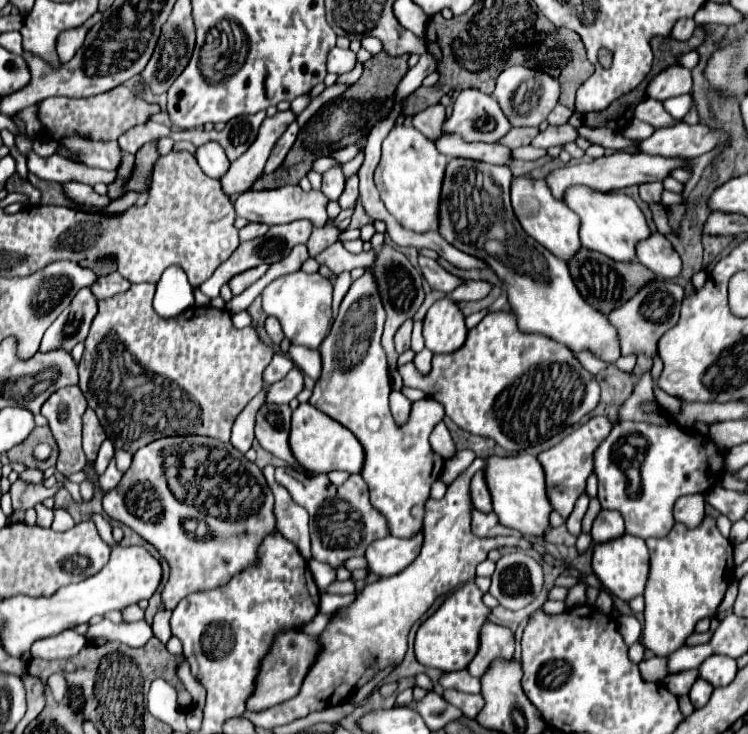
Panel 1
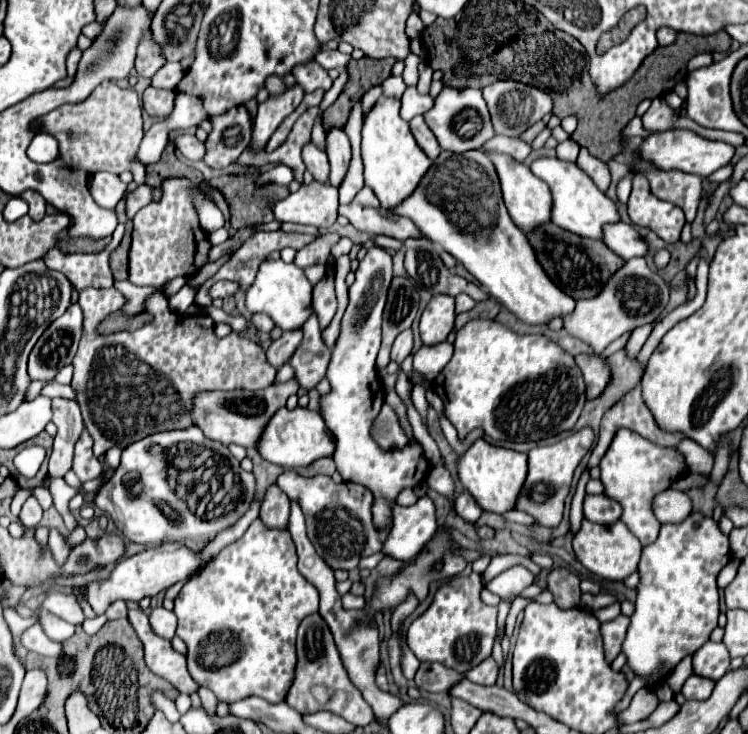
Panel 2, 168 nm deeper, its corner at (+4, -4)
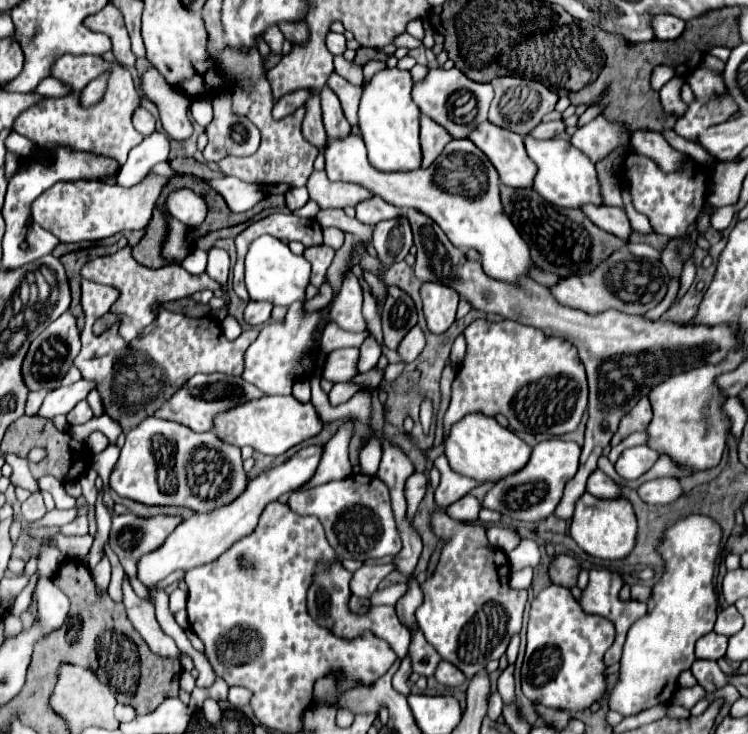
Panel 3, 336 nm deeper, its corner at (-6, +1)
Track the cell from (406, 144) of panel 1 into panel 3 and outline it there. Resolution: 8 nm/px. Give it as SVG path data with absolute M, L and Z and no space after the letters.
M381 69L365 85L359 101L359 129L369 151L369 163L381 171L411 171L421 167L419 107L411 101L411 71Z

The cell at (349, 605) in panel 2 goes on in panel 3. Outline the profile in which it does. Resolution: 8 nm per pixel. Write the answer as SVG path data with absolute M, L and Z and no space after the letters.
M387 563L387 565L365 565L365 567L359 567L355 573L353 573L353 579L351 579L351 593L357 595L357 597L365 597L369 599L373 595L373 591L377 589L379 581L391 573L395 567L393 563Z

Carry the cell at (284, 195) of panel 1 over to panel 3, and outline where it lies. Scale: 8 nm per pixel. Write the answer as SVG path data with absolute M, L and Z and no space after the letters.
M313 171L307 181L309 197L319 203L321 209L343 209L347 205L355 207L357 203L371 197L371 193L357 185L345 181L329 181L323 171Z

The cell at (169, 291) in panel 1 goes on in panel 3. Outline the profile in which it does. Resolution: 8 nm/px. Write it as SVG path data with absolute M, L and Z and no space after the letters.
M193 249L187 257L185 257L185 261L181 263L189 273L193 273L193 275L199 275L199 273L203 273L205 271L205 265L207 265L207 251L203 251L203 249Z

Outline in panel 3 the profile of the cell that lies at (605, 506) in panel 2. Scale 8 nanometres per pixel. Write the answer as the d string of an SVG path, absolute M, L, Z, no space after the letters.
M595 469L595 471L589 475L587 491L593 493L595 497L619 497L619 495L621 495L621 491L619 491L619 487L615 485L615 481L613 481L611 477L607 477L601 469Z

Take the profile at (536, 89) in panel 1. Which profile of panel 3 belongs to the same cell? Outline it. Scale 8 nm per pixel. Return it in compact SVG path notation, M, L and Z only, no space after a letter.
M497 77L495 81L491 81L491 85L495 89L495 97L491 101L489 121L519 135L527 135L529 131L533 131L541 123L543 115L555 109L555 103L559 99L557 93L549 91L545 85L521 77Z

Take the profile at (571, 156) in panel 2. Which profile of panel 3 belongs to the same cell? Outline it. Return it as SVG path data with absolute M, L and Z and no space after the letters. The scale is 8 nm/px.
M603 115L595 117L591 123L583 125L573 137L571 143L585 151L589 155L589 159L593 163L605 159L611 151L619 149L619 147L627 147L631 141L631 133L627 133L629 127L621 125L621 123L611 123L603 119Z

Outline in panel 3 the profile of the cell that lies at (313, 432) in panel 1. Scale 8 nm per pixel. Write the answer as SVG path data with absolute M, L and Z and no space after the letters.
M263 395L259 399L217 413L213 419L213 431L217 439L227 445L249 445L263 455L281 455L293 445L315 437L321 431L321 421L311 403L299 403L293 395Z

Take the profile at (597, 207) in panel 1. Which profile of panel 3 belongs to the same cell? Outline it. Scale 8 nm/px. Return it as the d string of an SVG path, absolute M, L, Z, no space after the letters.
M531 133L525 137L525 149L531 161L537 165L537 175L533 179L533 189L547 201L559 207L581 207L583 203L603 203L599 193L599 181L595 173L595 165L589 157L573 147L565 139L535 139Z

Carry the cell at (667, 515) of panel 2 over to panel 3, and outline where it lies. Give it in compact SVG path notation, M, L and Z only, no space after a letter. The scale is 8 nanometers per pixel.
M657 477L639 485L637 495L649 505L665 505L681 495L681 485L673 477Z

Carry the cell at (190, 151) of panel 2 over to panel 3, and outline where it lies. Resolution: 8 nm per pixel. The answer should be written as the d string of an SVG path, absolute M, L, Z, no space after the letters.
M155 67L145 69L145 73L139 77L139 87L141 93L159 109L159 119L163 123L163 129L175 141L189 139L193 133L191 121L187 119L191 101L181 93L177 93Z

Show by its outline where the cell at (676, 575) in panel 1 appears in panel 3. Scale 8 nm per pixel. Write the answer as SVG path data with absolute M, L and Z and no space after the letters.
M685 517L665 533L659 553L667 561L663 577L653 585L653 597L645 617L637 619L623 645L619 679L607 693L609 709L623 717L637 715L671 701L681 671L695 661L695 641L713 631L717 595L713 593L713 567L721 549L721 529L707 517Z

